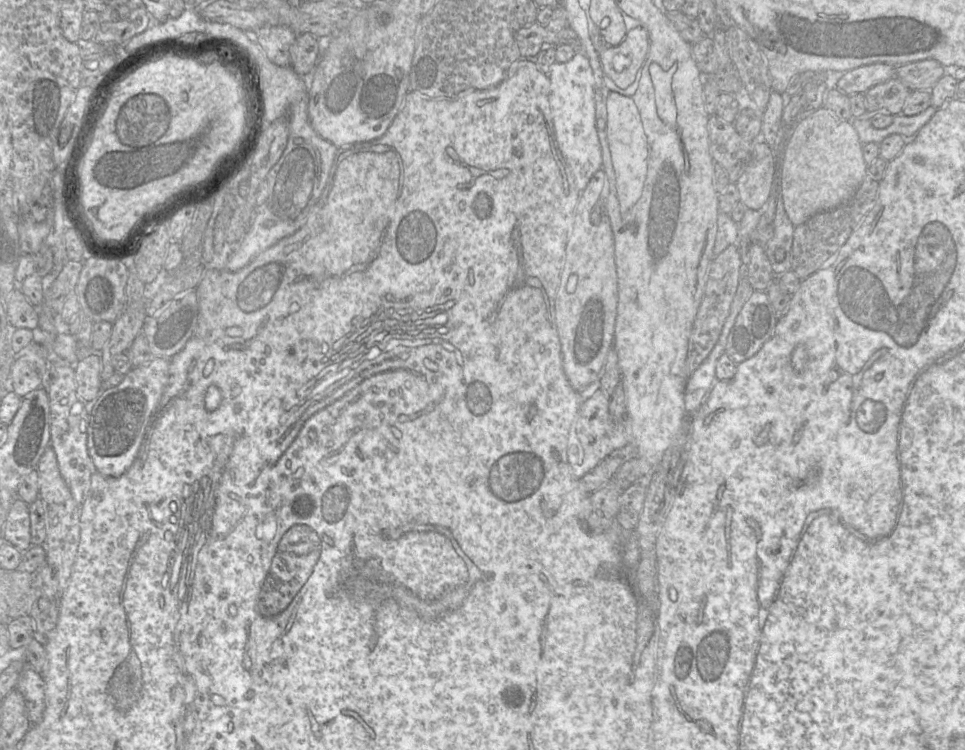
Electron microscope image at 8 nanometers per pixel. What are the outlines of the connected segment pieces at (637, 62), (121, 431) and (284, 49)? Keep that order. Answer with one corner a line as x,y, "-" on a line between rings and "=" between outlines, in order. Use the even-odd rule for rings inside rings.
588,13
592,42
600,58
604,75
619,88
627,89
641,70
649,50
649,35
643,27
628,31
620,45
607,47
-
599,39
599,40
598,40
=
154,357
148,364
132,368
117,386
102,387
93,402
86,402
90,415
87,448
97,472
116,478
132,466
168,384
169,368
170,359
=
285,25
264,26
256,31
256,40
274,64
288,67
291,63
290,47
297,34

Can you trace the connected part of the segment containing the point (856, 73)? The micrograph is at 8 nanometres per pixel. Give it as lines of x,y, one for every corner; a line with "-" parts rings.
886,63
860,66
845,73
836,88
848,96
865,94
870,88
896,77
896,68

